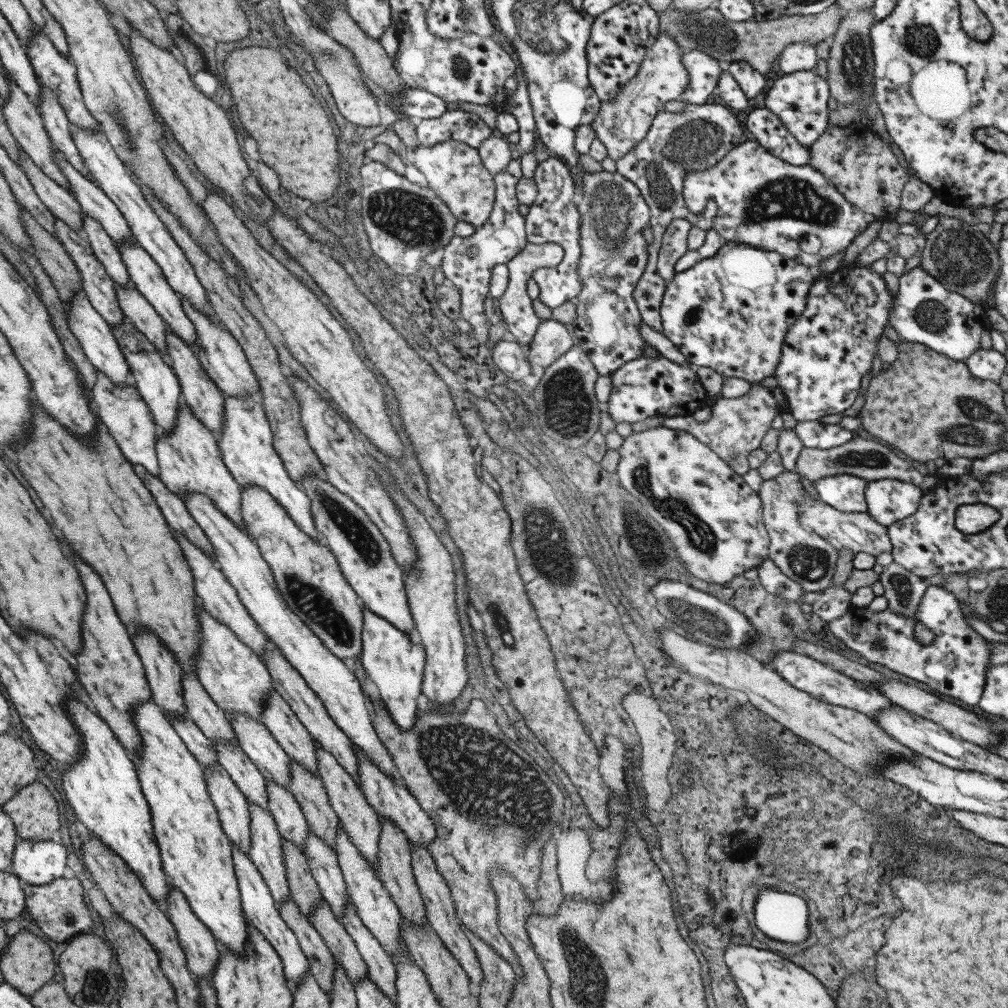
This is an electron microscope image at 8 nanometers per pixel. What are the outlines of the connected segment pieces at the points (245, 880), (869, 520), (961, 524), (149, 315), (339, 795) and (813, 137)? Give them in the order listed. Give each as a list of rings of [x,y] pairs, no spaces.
[[[233,845],[233,863],[235,875],[239,884],[241,905],[243,914],[265,937],[266,940],[277,950],[282,962],[284,963],[284,974],[291,988],[296,988],[301,978],[307,973],[309,962],[306,955],[301,951],[297,936],[294,931],[282,920],[279,909],[266,881],[259,873],[257,866],[252,859],[236,845]]]
[[[807,493],[799,500],[798,518],[802,527],[811,528],[819,537],[825,538],[830,546],[841,551],[843,548],[852,549],[856,553],[873,554],[892,552],[888,527],[878,524],[868,513],[844,513],[832,508],[825,502],[812,499]]]
[[[967,504],[957,507],[955,526],[963,534],[978,534],[998,522],[1000,514],[985,504]]]
[[[115,284],[118,304],[126,318],[148,337],[148,340],[157,348],[157,351],[166,356],[167,342],[165,333],[167,324],[154,310],[154,307],[142,296],[134,286],[121,287]]]
[[[316,740],[315,748],[317,748],[318,770],[319,777],[325,786],[329,803],[335,810],[340,824],[349,834],[351,841],[358,847],[358,850],[363,854],[363,857],[371,864],[371,867],[377,872],[377,852],[378,841],[381,827],[377,812],[370,806],[363,790],[357,785],[357,782],[352,778],[350,773],[344,770],[343,766],[338,764],[337,758],[330,754]]]
[[[815,69],[810,72],[794,72],[794,74],[786,74],[774,82],[766,94],[765,109],[776,114],[799,143],[809,147],[818,140],[829,125],[828,99],[831,97],[830,94],[827,80],[817,74]]]

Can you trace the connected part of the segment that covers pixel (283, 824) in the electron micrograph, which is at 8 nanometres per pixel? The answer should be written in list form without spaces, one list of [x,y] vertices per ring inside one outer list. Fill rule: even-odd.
[[[267,780],[267,808],[282,837],[299,846],[303,852],[309,826],[295,796],[286,787]]]

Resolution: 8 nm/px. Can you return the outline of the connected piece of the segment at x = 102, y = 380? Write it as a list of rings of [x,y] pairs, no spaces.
[[[98,371],[96,382],[91,388],[91,400],[96,414],[100,415],[107,431],[116,441],[122,454],[133,464],[142,465],[150,474],[159,476],[159,464],[155,451],[155,444],[159,429],[156,426],[147,402],[140,396],[137,387],[132,382],[121,387],[106,373]]]

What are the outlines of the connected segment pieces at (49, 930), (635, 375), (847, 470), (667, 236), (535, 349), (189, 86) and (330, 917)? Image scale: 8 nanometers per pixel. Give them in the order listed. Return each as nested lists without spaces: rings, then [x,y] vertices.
[[[60,877],[49,884],[25,884],[23,889],[26,895],[27,911],[47,940],[64,943],[76,935],[92,932],[94,922],[84,903],[84,889],[76,877],[72,879]]]
[[[666,357],[636,358],[623,364],[614,374],[609,375],[612,392],[603,409],[616,423],[642,422],[650,416],[690,416],[708,406],[709,394],[698,381],[693,366],[680,366]]]
[[[854,436],[850,442],[835,446],[829,449],[811,449],[804,447],[795,462],[794,472],[798,473],[802,478],[806,478],[814,484],[821,478],[827,476],[836,476],[837,474],[851,474],[859,476],[867,481],[882,480],[890,478],[901,480],[910,484],[920,486],[924,482],[925,476],[916,471],[912,464],[896,455],[896,450],[883,442],[864,439],[859,436]]]
[[[685,218],[672,220],[663,234],[661,249],[657,260],[658,274],[670,281],[675,275],[675,266],[678,259],[688,252],[687,236],[693,224]]]
[[[542,320],[528,347],[528,362],[531,368],[548,368],[558,357],[575,344],[574,336],[565,323],[557,320]]]
[[[132,26],[130,50],[141,84],[150,94],[151,105],[170,127],[180,146],[191,156],[198,170],[207,176],[211,184],[224,194],[232,196],[234,205],[251,217],[252,206],[246,202],[246,196],[242,192],[242,180],[248,176],[248,164],[242,158],[236,132],[226,112],[196,88],[186,66],[180,64],[176,56],[152,44],[152,41],[144,38],[140,31]]]
[[[324,897],[319,898],[315,909],[309,916],[309,921],[324,939],[336,962],[345,968],[352,984],[355,985],[362,977],[368,975],[367,964],[354,940],[336,918],[332,907]]]

